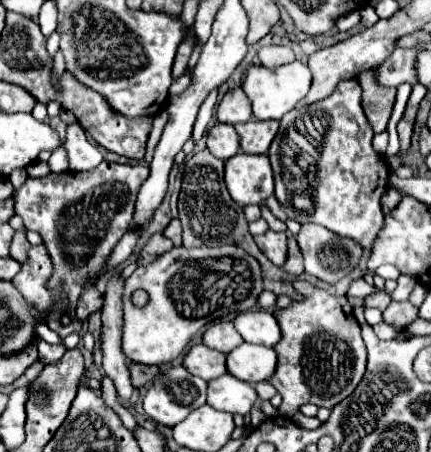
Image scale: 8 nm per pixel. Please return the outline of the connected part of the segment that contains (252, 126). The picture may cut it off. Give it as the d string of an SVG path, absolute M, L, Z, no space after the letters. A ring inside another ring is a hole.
M269 119L269 121L245 121L235 125L239 137L241 137L241 149L245 153L267 153L273 137L277 135L279 123Z

